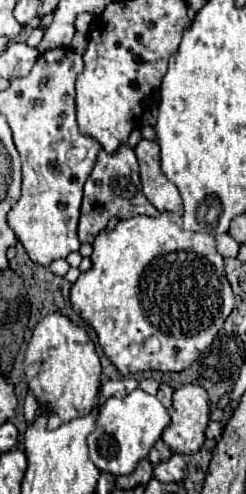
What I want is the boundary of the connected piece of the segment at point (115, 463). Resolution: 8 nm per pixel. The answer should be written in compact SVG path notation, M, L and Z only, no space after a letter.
M134 389L124 399L108 399L98 413L96 433L88 435L90 459L100 471L108 471L112 475L128 475L134 471L140 459L144 459L150 447L160 439L162 429L170 423L170 415L166 407L154 397L144 393L142 389Z

